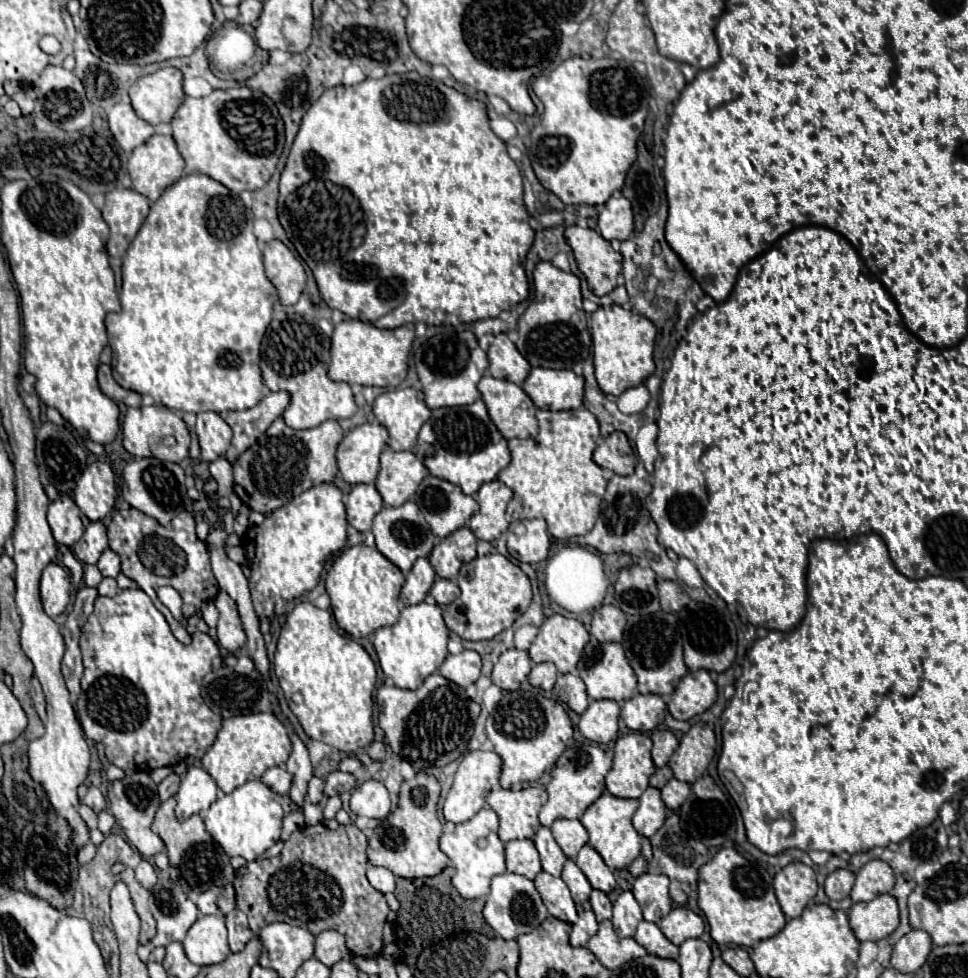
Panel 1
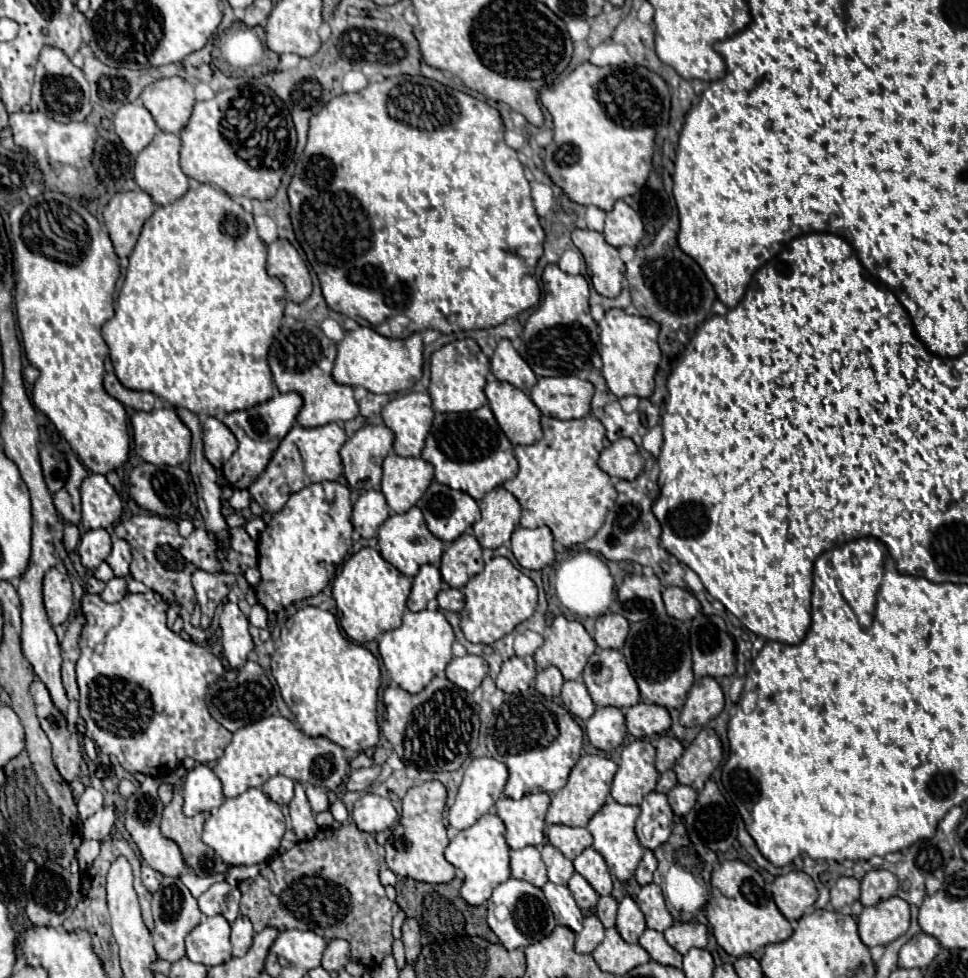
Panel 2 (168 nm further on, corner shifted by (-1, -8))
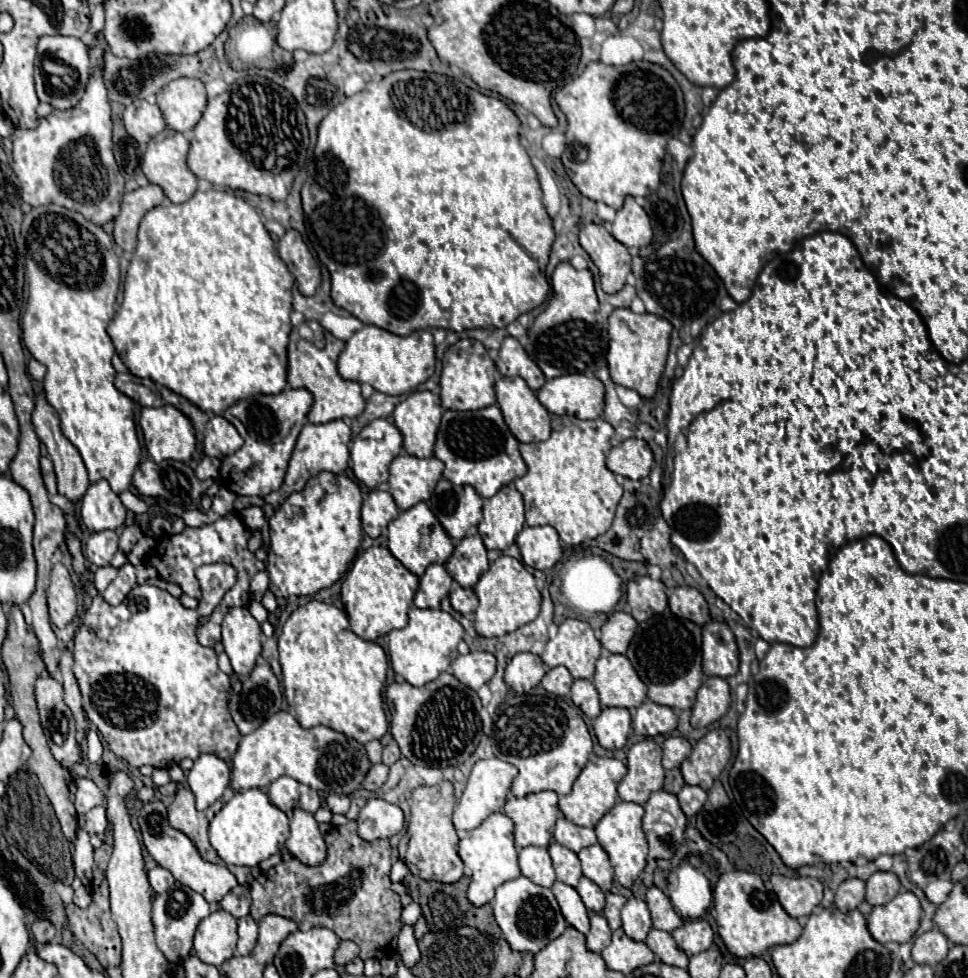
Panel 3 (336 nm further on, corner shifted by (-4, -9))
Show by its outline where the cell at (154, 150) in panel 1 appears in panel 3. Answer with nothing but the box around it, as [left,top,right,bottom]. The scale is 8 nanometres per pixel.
[142,129,196,203]

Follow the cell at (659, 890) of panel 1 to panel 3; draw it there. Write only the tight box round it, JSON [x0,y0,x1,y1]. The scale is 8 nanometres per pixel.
[646,887,684,931]

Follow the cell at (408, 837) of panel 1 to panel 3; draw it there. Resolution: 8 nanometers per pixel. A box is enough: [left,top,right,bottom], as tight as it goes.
[400,781,464,883]

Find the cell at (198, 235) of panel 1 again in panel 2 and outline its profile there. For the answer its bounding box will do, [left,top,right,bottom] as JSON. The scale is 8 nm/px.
[103,184,287,418]

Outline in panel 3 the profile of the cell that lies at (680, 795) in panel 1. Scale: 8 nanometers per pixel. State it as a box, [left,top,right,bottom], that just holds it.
[676,785,706,817]

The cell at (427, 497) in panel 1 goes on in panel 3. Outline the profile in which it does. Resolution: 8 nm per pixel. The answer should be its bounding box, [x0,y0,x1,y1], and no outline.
[428,479,482,539]

